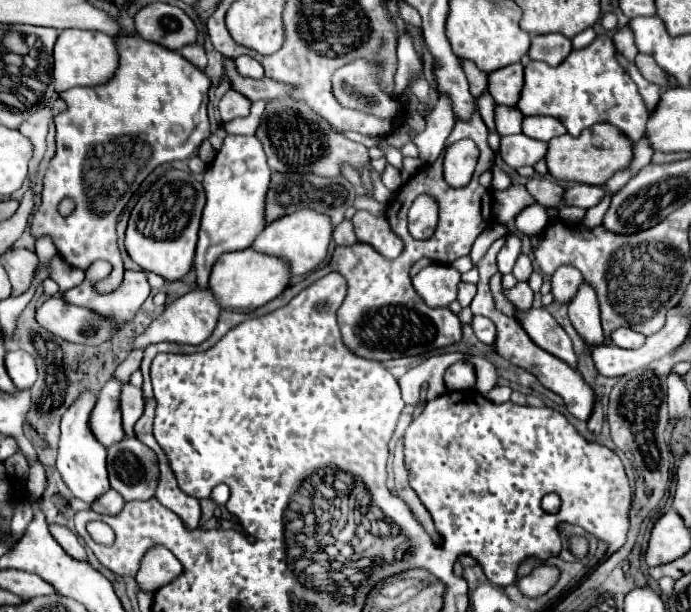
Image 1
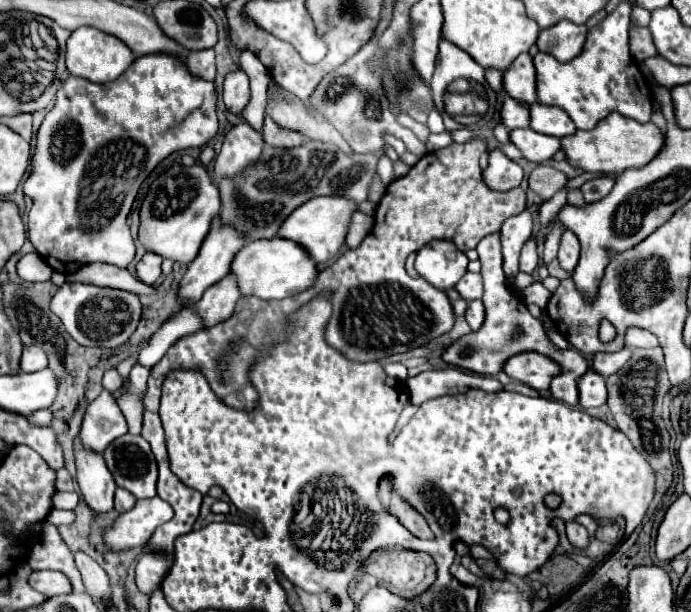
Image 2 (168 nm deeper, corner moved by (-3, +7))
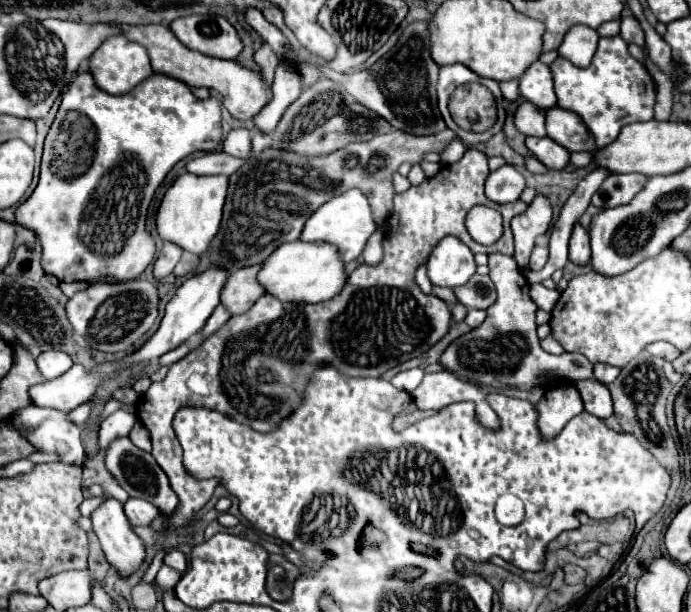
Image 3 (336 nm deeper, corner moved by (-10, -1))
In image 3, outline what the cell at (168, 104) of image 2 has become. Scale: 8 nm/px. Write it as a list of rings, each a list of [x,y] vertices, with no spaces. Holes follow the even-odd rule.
[[[90,73],[76,77],[70,83],[68,93],[64,93],[58,115],[46,135],[40,181],[34,193],[16,209],[16,223],[38,233],[42,243],[42,269],[58,277],[58,281],[68,283],[90,283],[104,275],[112,275],[118,281],[136,279],[152,263],[156,253],[152,237],[146,233],[146,213],[154,191],[180,159],[196,151],[212,153],[218,149],[224,137],[220,109],[222,103],[216,97],[196,99],[186,83],[160,73],[152,73],[152,77],[136,85],[128,95],[108,95],[100,91]],[[54,161],[68,165],[64,173],[56,171]],[[86,211],[92,211],[92,215],[86,217]],[[82,227],[100,227],[100,235],[96,233],[92,237],[90,233],[86,243],[80,235]]]

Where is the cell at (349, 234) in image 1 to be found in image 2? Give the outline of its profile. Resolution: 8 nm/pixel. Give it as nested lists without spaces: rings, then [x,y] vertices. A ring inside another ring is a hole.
[[[355,211],[352,215],[351,229],[349,229],[349,237],[347,237],[347,247],[355,249],[365,235],[369,233],[369,229],[373,227],[373,219],[361,211]]]

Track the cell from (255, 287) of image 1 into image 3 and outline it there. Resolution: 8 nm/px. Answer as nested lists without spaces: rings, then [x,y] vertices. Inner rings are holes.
[[[284,243],[272,257],[262,263],[258,273],[260,285],[264,285],[266,293],[280,301],[296,301],[296,303],[322,303],[338,295],[346,283],[344,263],[338,257],[338,251],[330,243]]]

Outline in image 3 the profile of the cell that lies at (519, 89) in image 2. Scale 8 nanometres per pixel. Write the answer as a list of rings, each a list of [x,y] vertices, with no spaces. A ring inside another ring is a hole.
[[[536,61],[520,77],[520,95],[534,103],[538,109],[550,109],[556,105],[556,93],[550,67]]]

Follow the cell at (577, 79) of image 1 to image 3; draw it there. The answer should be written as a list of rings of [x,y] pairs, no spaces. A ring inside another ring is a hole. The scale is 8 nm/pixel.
[[[620,35],[602,37],[598,51],[586,69],[578,69],[564,57],[558,57],[550,69],[554,75],[558,107],[580,115],[598,147],[612,143],[624,125],[654,119],[656,85],[648,71],[630,55],[628,43]]]

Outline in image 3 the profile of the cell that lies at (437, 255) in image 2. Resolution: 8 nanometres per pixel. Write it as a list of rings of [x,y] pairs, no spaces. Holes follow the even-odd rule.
[[[444,237],[430,253],[426,267],[436,287],[460,287],[476,273],[472,251],[456,237]]]

